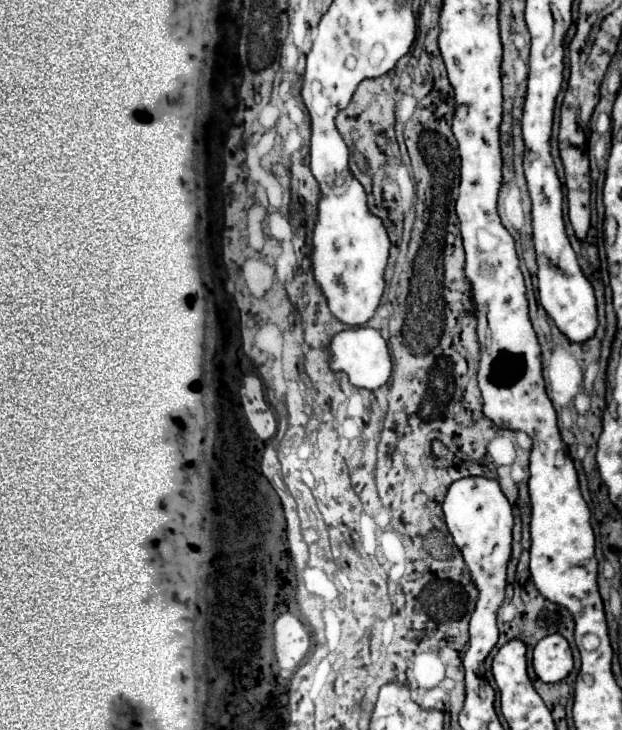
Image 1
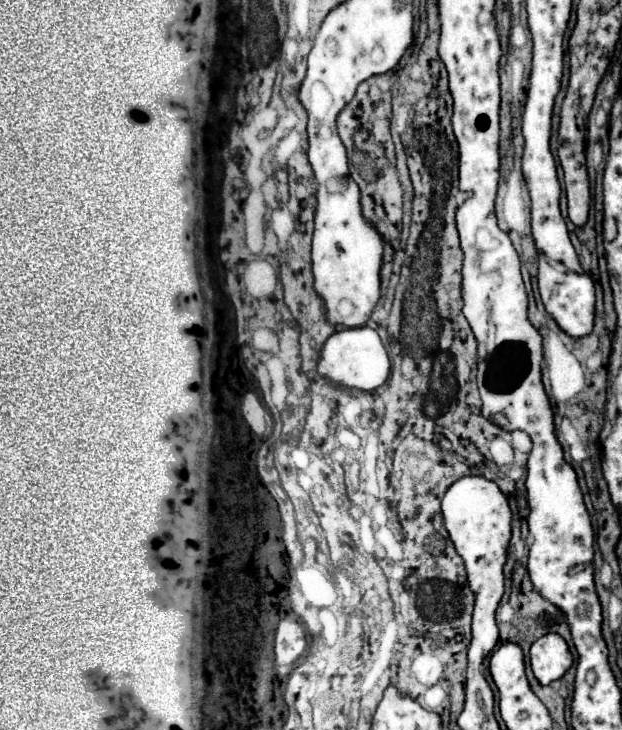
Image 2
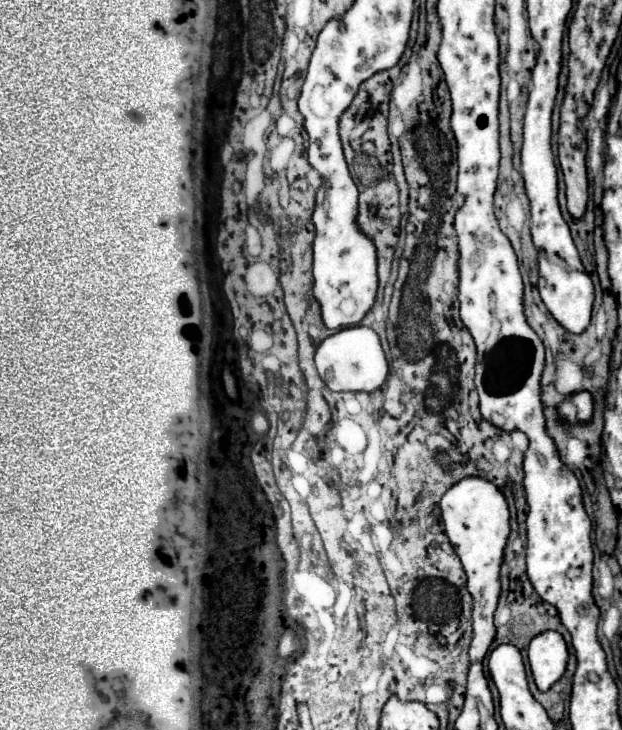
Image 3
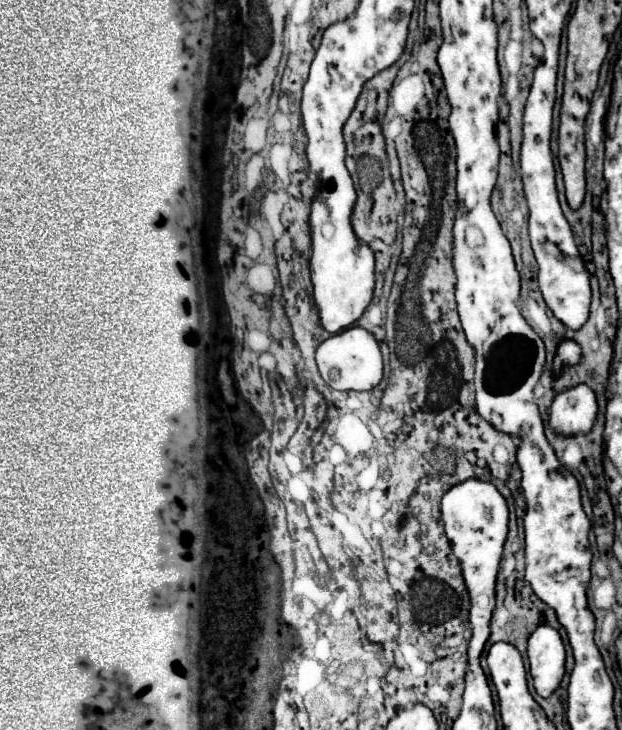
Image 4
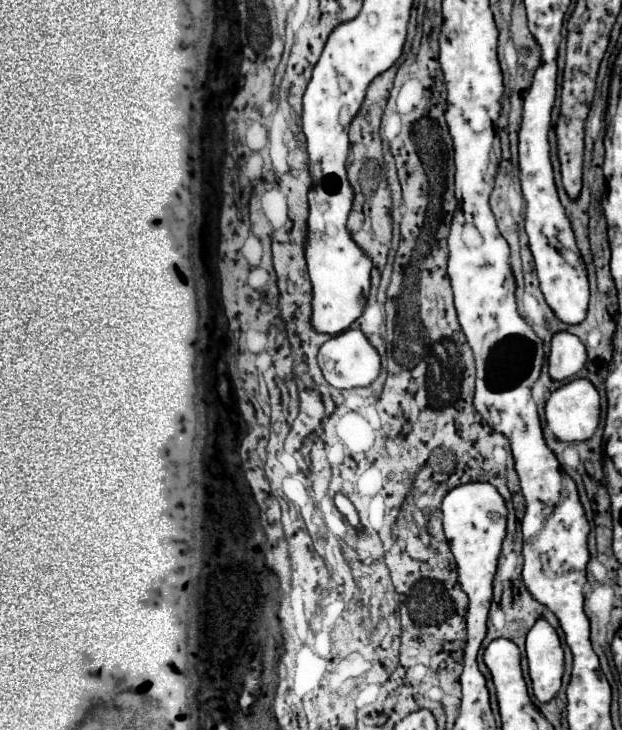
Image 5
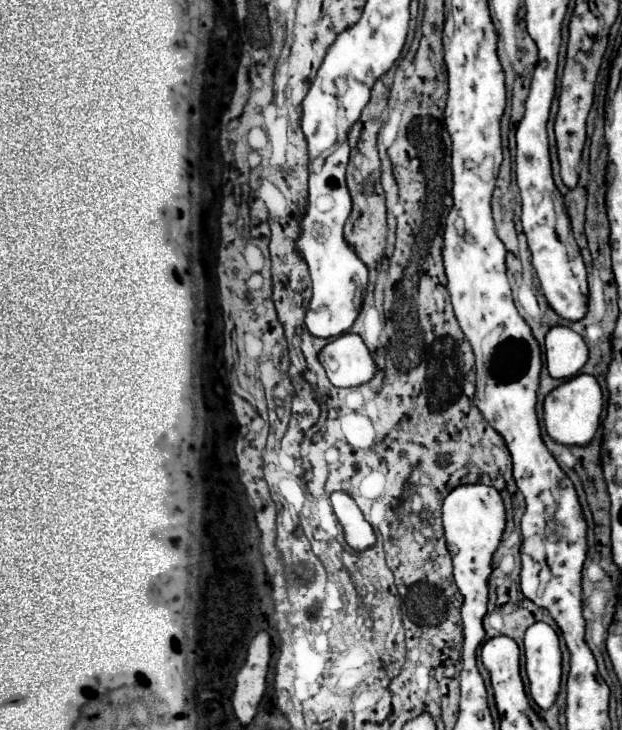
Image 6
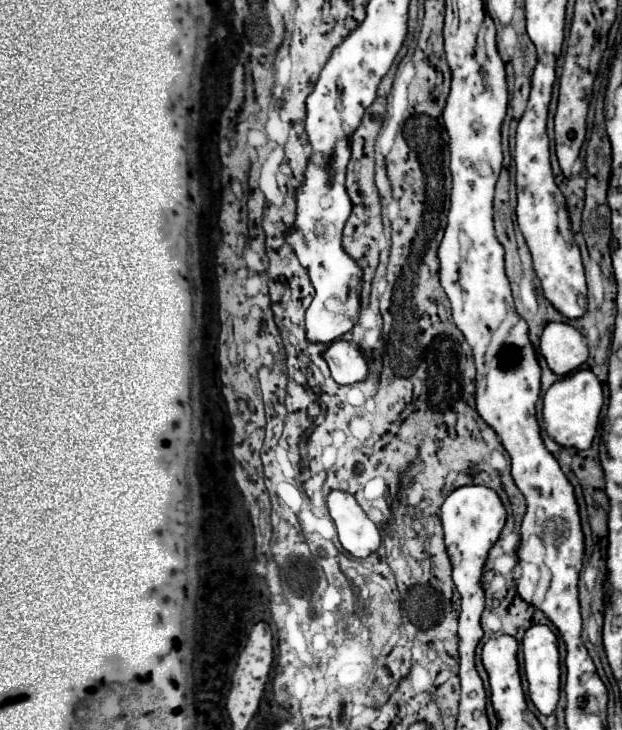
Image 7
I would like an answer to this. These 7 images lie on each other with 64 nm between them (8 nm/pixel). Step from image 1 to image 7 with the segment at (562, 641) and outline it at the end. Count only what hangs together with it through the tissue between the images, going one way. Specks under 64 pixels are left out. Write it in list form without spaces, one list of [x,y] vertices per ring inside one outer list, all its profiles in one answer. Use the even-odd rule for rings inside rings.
[[[538,624],[538,626],[532,626],[526,630],[522,646],[524,646],[524,662],[526,662],[526,678],[528,678],[530,700],[534,702],[534,706],[542,714],[552,714],[556,704],[558,704],[558,694],[560,694],[561,689],[558,638],[548,626]]]

